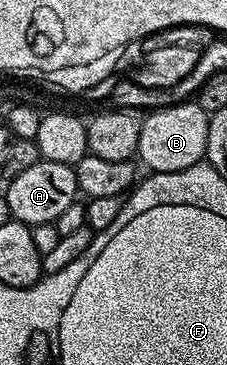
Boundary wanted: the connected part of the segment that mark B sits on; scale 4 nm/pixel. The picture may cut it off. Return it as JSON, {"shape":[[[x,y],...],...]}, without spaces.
{"shape":[[[186,100],[178,102],[175,106],[163,106],[153,108],[143,117],[143,128],[139,132],[139,144],[136,157],[146,166],[146,171],[154,174],[166,174],[167,172],[179,172],[195,165],[205,158],[207,148],[207,132],[209,131],[209,115],[203,108],[197,106],[196,101]]]}

